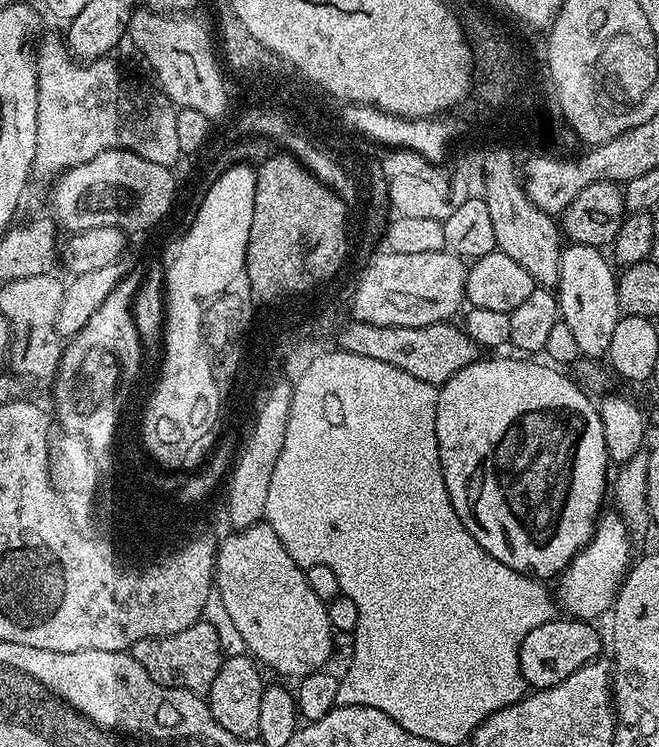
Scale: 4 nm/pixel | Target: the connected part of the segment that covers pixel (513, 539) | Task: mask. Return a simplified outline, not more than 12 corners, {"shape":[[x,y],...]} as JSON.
{"shape":[[532,358],[439,385],[450,502],[559,577],[610,488],[599,407]]}

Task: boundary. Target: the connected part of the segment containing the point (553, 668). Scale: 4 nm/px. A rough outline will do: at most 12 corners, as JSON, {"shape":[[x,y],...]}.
{"shape":[[595,623],[534,626],[520,669],[536,690],[561,684],[601,655]]}

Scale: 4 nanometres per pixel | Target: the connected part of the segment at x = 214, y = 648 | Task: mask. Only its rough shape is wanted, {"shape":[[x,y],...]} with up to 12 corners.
{"shape":[[201,618],[134,642],[134,662],[162,686],[214,686],[226,652]]}

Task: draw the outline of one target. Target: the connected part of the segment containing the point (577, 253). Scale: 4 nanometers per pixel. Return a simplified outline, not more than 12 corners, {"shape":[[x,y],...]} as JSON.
{"shape":[[601,249],[560,253],[560,319],[600,358],[622,315]]}

